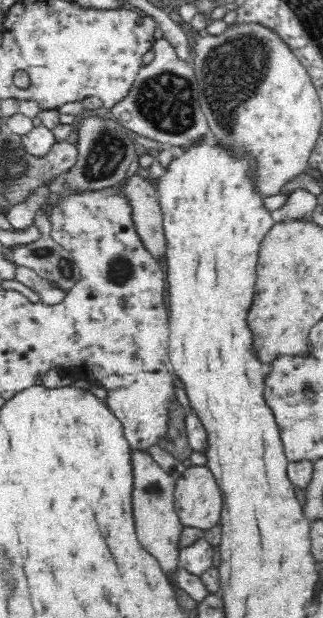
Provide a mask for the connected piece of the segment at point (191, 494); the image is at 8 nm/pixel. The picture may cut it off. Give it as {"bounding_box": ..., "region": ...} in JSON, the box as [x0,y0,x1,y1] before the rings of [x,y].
{"bounding_box":[175,467,223,529],"region":[[[209,467],[186,469],[175,487],[175,507],[182,524],[210,529],[220,523],[223,498]]]}

